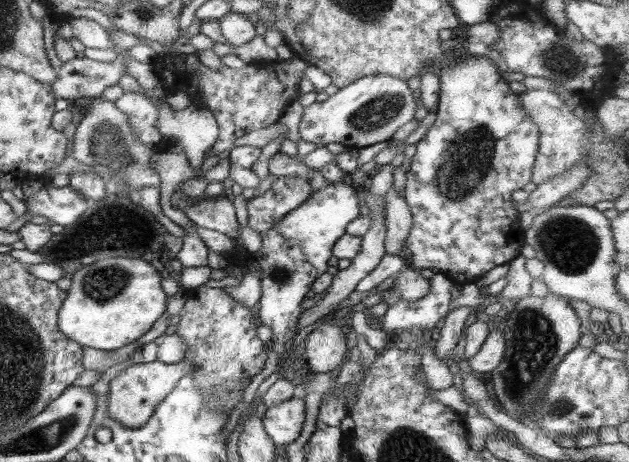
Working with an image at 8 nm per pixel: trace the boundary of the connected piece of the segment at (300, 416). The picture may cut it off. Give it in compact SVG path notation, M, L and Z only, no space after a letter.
M302 395L267 407L262 418L266 434L275 445L292 444L300 436L306 420L306 404Z

